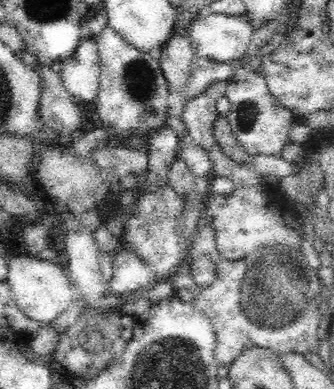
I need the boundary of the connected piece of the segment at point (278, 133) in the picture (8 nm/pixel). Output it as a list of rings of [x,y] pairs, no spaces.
[[[247,65],[240,67],[234,78],[226,82],[225,97],[231,105],[225,118],[234,131],[239,146],[252,158],[257,155],[280,156],[283,147],[289,143],[288,130],[298,119],[269,94],[261,72],[254,71]]]

